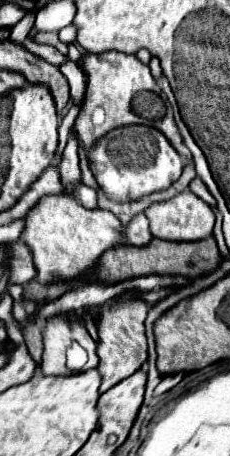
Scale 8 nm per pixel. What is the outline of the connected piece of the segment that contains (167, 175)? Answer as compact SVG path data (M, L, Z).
M146 125L118 127L100 137L88 151L88 165L102 195L114 203L138 201L144 195L164 191L184 169L184 161L170 141L158 129Z

